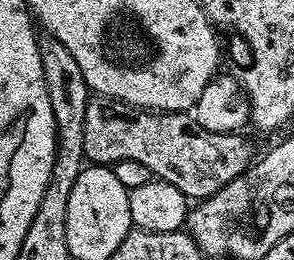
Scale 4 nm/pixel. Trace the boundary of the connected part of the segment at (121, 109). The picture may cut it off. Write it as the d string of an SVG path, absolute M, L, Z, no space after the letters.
M91 97L84 124L84 152L94 164L117 164L136 160L148 168L155 179L176 184L184 192L187 200L210 198L224 184L240 176L255 161L254 146L245 138L245 133L208 132L198 119L186 112L159 112L157 110L139 110L127 102L117 102L114 98Z

